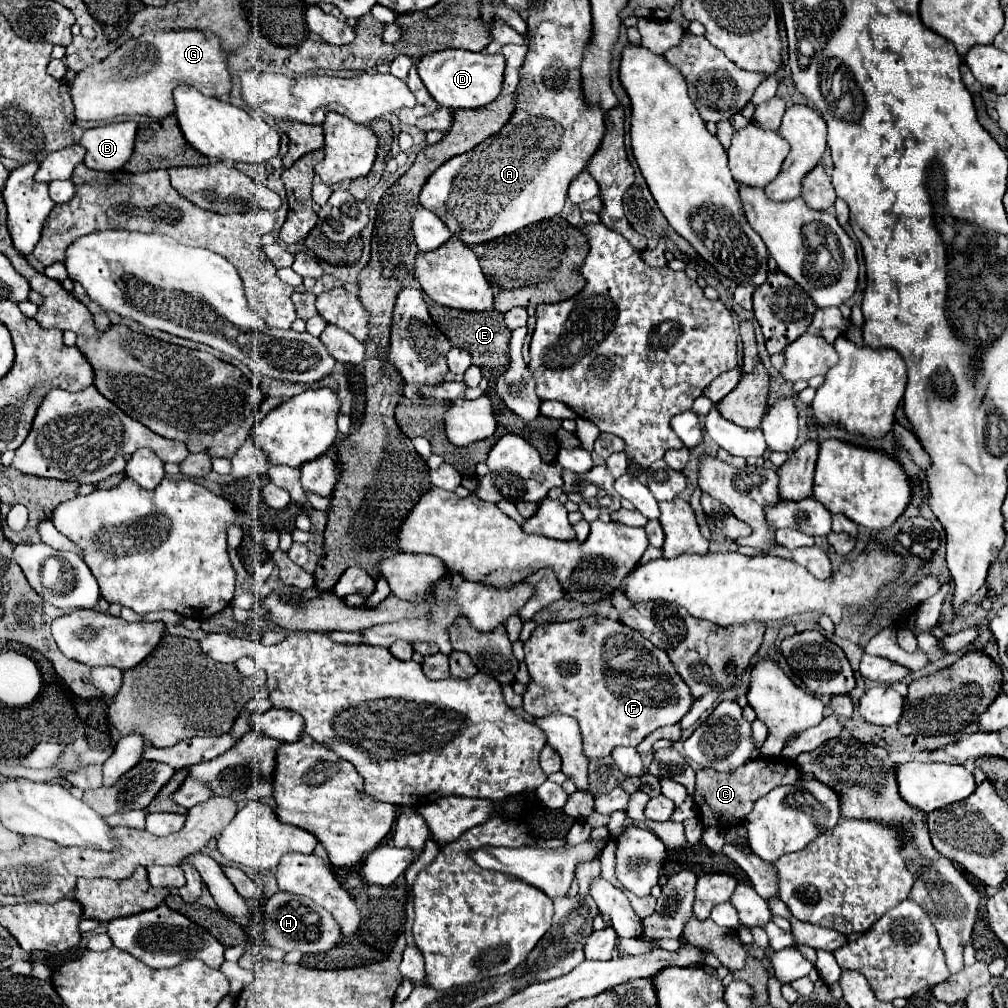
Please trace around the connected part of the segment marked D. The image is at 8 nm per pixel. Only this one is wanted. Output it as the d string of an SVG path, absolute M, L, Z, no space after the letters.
M441 50L425 54L417 62L417 72L429 94L447 108L481 108L501 94L505 58L501 54L483 54L469 50Z

